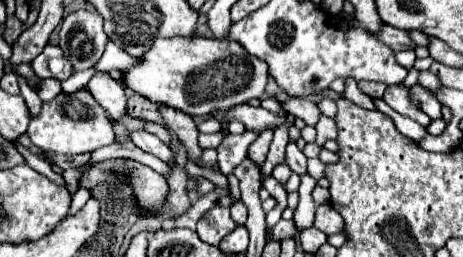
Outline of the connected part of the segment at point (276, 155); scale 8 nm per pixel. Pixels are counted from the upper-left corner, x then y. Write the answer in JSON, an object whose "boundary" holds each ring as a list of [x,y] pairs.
{"boundary":[[[287,115],[289,119],[287,119],[287,123],[283,123],[281,127],[277,127],[275,129],[275,137],[273,137],[273,143],[271,143],[271,149],[269,149],[269,155],[267,155],[267,159],[265,159],[265,163],[263,163],[263,167],[261,167],[261,173],[267,173],[267,175],[271,175],[271,169],[273,169],[273,165],[275,163],[281,163],[285,157],[283,157],[283,153],[285,153],[285,145],[287,145],[287,133],[289,133],[289,127],[295,123],[295,115]]]}

